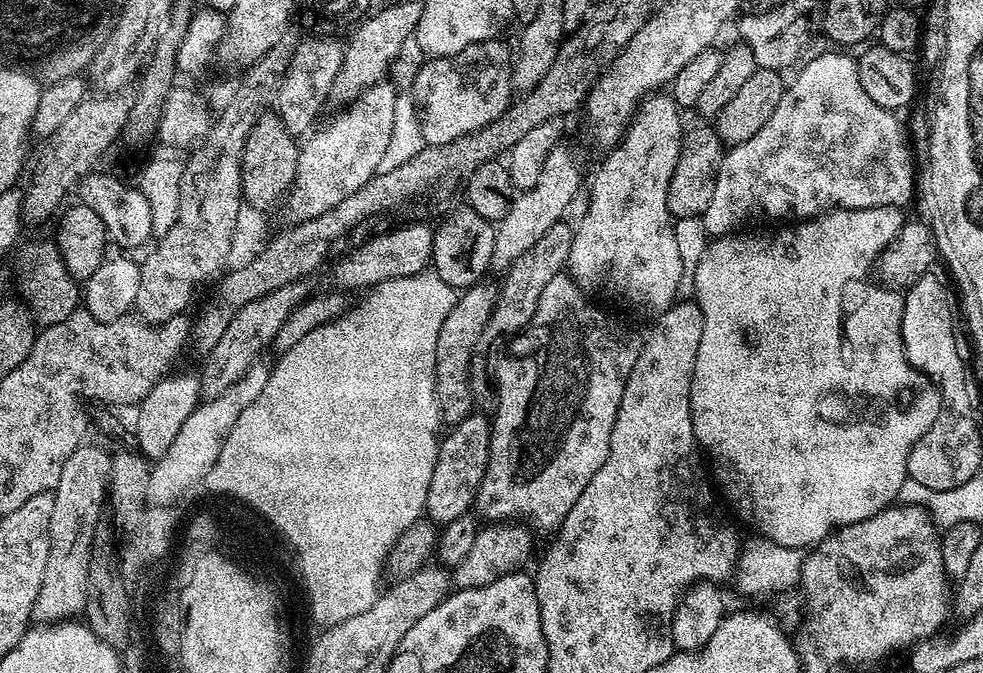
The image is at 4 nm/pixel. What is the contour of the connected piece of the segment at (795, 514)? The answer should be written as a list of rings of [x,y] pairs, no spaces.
[[[873,206],[873,207],[870,207],[870,208],[834,208],[834,209],[831,209],[831,210],[824,210],[824,211],[821,211],[821,212],[820,212],[820,213],[819,213],[819,214],[816,214],[816,215],[813,215],[813,216],[812,216],[812,217],[811,217],[811,218],[808,218],[808,219],[805,219],[805,220],[804,220],[804,221],[803,221],[803,222],[796,222],[796,223],[793,223],[793,224],[796,224],[796,225],[794,225],[794,226],[793,226],[793,228],[780,228],[780,229],[778,229],[778,230],[777,230],[777,232],[756,232],[756,233],[754,233],[754,234],[753,234],[753,236],[732,236],[732,235],[736,235],[736,234],[720,234],[720,235],[717,235],[717,236],[716,236],[716,237],[715,237],[715,238],[712,238],[712,239],[709,239],[709,240],[712,240],[712,241],[710,241],[710,242],[709,242],[709,244],[708,244],[708,245],[706,245],[706,246],[705,246],[705,248],[704,248],[704,253],[702,253],[702,254],[701,254],[701,256],[700,256],[700,261],[698,261],[698,262],[697,262],[697,264],[696,264],[696,273],[694,273],[694,274],[693,274],[693,276],[692,276],[692,288],[693,288],[693,290],[694,290],[694,291],[696,291],[696,296],[694,296],[694,302],[695,302],[695,303],[696,303],[696,305],[698,305],[698,307],[700,307],[700,310],[701,310],[701,312],[702,312],[702,322],[703,322],[703,323],[704,323],[704,329],[703,329],[703,330],[702,330],[702,342],[701,342],[701,343],[700,343],[700,345],[699,345],[699,346],[698,346],[698,358],[697,358],[697,359],[696,359],[696,361],[695,361],[695,362],[694,362],[694,374],[693,374],[693,375],[692,375],[692,385],[691,385],[691,386],[690,386],[690,414],[691,414],[691,415],[692,415],[692,429],[693,429],[693,430],[694,430],[694,434],[695,434],[695,435],[696,435],[696,443],[697,443],[697,445],[699,445],[699,447],[700,447],[700,448],[701,448],[701,449],[702,449],[702,452],[703,452],[703,455],[704,455],[704,456],[705,456],[705,457],[707,457],[707,459],[708,459],[708,456],[709,456],[709,458],[710,458],[710,459],[712,459],[712,468],[713,468],[713,470],[714,470],[714,471],[716,471],[716,480],[717,480],[717,481],[716,481],[716,480],[715,480],[715,483],[716,483],[716,484],[717,484],[717,485],[718,485],[718,488],[719,488],[719,484],[718,484],[718,483],[720,483],[720,488],[721,488],[721,490],[722,490],[722,491],[724,491],[724,496],[725,496],[725,498],[726,498],[726,499],[728,499],[728,500],[729,500],[729,502],[730,502],[730,503],[732,503],[732,508],[733,508],[733,510],[734,510],[734,511],[736,511],[736,512],[737,512],[737,514],[738,514],[738,515],[740,515],[740,516],[741,516],[741,518],[742,518],[742,519],[744,519],[744,520],[745,520],[745,522],[746,522],[746,523],[748,523],[748,524],[749,524],[749,526],[750,526],[750,527],[752,527],[752,528],[756,528],[756,529],[752,529],[752,530],[755,530],[755,531],[756,531],[756,532],[757,532],[757,533],[759,533],[759,535],[762,535],[762,536],[764,536],[764,537],[766,537],[766,539],[768,539],[768,540],[773,540],[773,541],[774,541],[774,542],[778,542],[778,546],[786,546],[786,547],[787,547],[787,548],[794,548],[794,549],[797,549],[797,550],[808,550],[808,549],[811,549],[811,548],[812,548],[812,547],[813,547],[813,546],[815,546],[815,545],[817,545],[817,544],[819,544],[819,543],[820,543],[820,541],[822,541],[822,540],[824,540],[824,539],[826,539],[826,538],[827,538],[827,537],[828,537],[828,535],[829,535],[829,534],[831,534],[831,533],[832,533],[832,532],[834,532],[834,531],[836,531],[836,529],[838,529],[838,528],[841,528],[841,527],[842,527],[842,526],[846,526],[846,525],[847,525],[847,524],[853,524],[853,523],[854,523],[854,522],[862,522],[862,521],[863,521],[863,520],[865,520],[865,519],[866,519],[866,518],[870,518],[870,517],[871,517],[871,516],[873,516],[873,515],[874,515],[874,514],[876,514],[876,513],[878,513],[878,512],[881,512],[881,510],[882,510],[882,509],[883,509],[883,508],[886,508],[886,507],[889,507],[889,505],[891,505],[891,504],[892,504],[892,503],[893,503],[893,501],[895,501],[895,500],[896,500],[896,499],[897,499],[897,497],[899,497],[899,496],[900,496],[900,495],[901,495],[901,488],[902,488],[902,486],[903,486],[903,482],[904,482],[904,480],[907,480],[907,479],[908,479],[908,478],[909,478],[909,474],[908,474],[908,459],[909,459],[909,458],[910,458],[910,450],[911,450],[911,449],[912,449],[912,447],[913,447],[913,446],[914,446],[914,445],[916,445],[916,443],[917,443],[917,442],[918,442],[918,438],[922,438],[922,434],[926,434],[926,430],[930,430],[930,426],[934,426],[934,422],[935,422],[935,421],[936,421],[936,419],[937,419],[937,418],[938,418],[938,414],[939,414],[939,413],[940,413],[940,409],[941,409],[941,407],[942,407],[942,397],[941,397],[941,394],[940,394],[940,390],[939,390],[939,387],[937,387],[937,385],[936,385],[936,384],[935,384],[935,383],[932,383],[932,382],[927,382],[927,383],[928,383],[928,384],[924,384],[924,385],[922,385],[922,386],[921,386],[921,388],[920,388],[920,389],[918,389],[918,390],[917,390],[917,392],[916,392],[916,393],[914,393],[914,394],[913,394],[913,396],[912,396],[912,401],[910,401],[910,402],[909,402],[909,404],[908,404],[908,405],[906,405],[906,406],[905,406],[905,408],[903,408],[903,406],[902,406],[902,405],[900,405],[900,395],[902,395],[902,394],[903,394],[903,392],[904,392],[904,391],[906,391],[906,390],[907,390],[907,388],[916,388],[916,387],[918,387],[918,386],[919,386],[919,384],[920,384],[920,376],[921,376],[921,373],[920,373],[920,372],[919,372],[919,371],[917,371],[917,369],[916,369],[916,368],[915,368],[915,367],[914,367],[914,364],[913,364],[913,361],[912,361],[912,360],[911,360],[911,359],[910,359],[910,352],[909,352],[909,349],[908,349],[908,348],[907,348],[907,347],[906,347],[906,345],[905,345],[905,343],[904,343],[904,335],[903,335],[903,334],[902,334],[902,322],[903,322],[903,318],[904,318],[904,303],[902,303],[902,301],[901,301],[901,300],[896,300],[896,296],[888,296],[888,292],[872,292],[872,291],[871,291],[871,290],[870,290],[870,289],[868,289],[868,288],[864,288],[864,287],[863,287],[863,286],[861,286],[861,285],[860,285],[860,284],[852,284],[852,283],[851,283],[851,282],[850,282],[850,281],[852,281],[852,279],[853,279],[853,278],[855,278],[855,277],[856,277],[856,276],[860,276],[860,272],[864,272],[864,264],[868,264],[868,259],[870,259],[870,258],[877,258],[877,257],[879,257],[879,256],[880,256],[880,255],[881,255],[881,253],[882,253],[882,245],[884,245],[884,240],[888,240],[888,236],[892,236],[892,232],[896,232],[896,224],[905,224],[905,222],[906,222],[906,216],[905,216],[905,214],[904,214],[904,213],[900,213],[900,212],[903,212],[903,211],[901,211],[901,209],[900,209],[900,208],[899,208],[899,207],[896,207],[896,206]]]

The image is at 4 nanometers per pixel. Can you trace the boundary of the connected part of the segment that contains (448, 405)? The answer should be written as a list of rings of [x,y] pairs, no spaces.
[[[487,284],[473,285],[463,289],[456,297],[456,304],[446,314],[442,330],[438,334],[436,365],[434,366],[434,390],[440,419],[445,425],[455,426],[473,411],[472,391],[468,385],[468,371],[472,361],[472,349],[486,326],[488,316],[494,310],[497,289]]]

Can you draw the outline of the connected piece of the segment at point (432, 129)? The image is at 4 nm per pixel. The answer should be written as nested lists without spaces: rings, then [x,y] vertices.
[[[493,38],[474,42],[453,56],[425,59],[410,87],[425,145],[454,142],[454,138],[482,130],[482,126],[492,124],[508,109],[514,100],[513,49],[502,41]]]

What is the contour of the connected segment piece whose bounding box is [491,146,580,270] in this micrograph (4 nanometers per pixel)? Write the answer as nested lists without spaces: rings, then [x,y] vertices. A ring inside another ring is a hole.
[[[561,146],[550,150],[550,158],[542,166],[542,174],[538,183],[530,190],[519,193],[508,207],[508,212],[495,225],[496,237],[494,238],[494,252],[491,267],[506,270],[515,260],[522,258],[550,226],[561,223],[564,210],[569,206],[578,188],[580,168],[572,161],[572,156]]]

